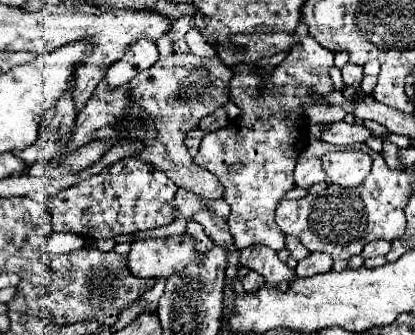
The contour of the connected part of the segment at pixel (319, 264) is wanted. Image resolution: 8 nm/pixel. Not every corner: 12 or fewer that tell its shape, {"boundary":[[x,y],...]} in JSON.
{"boundary":[[309,253],[299,261],[295,273],[311,277],[333,267],[327,253]]}

